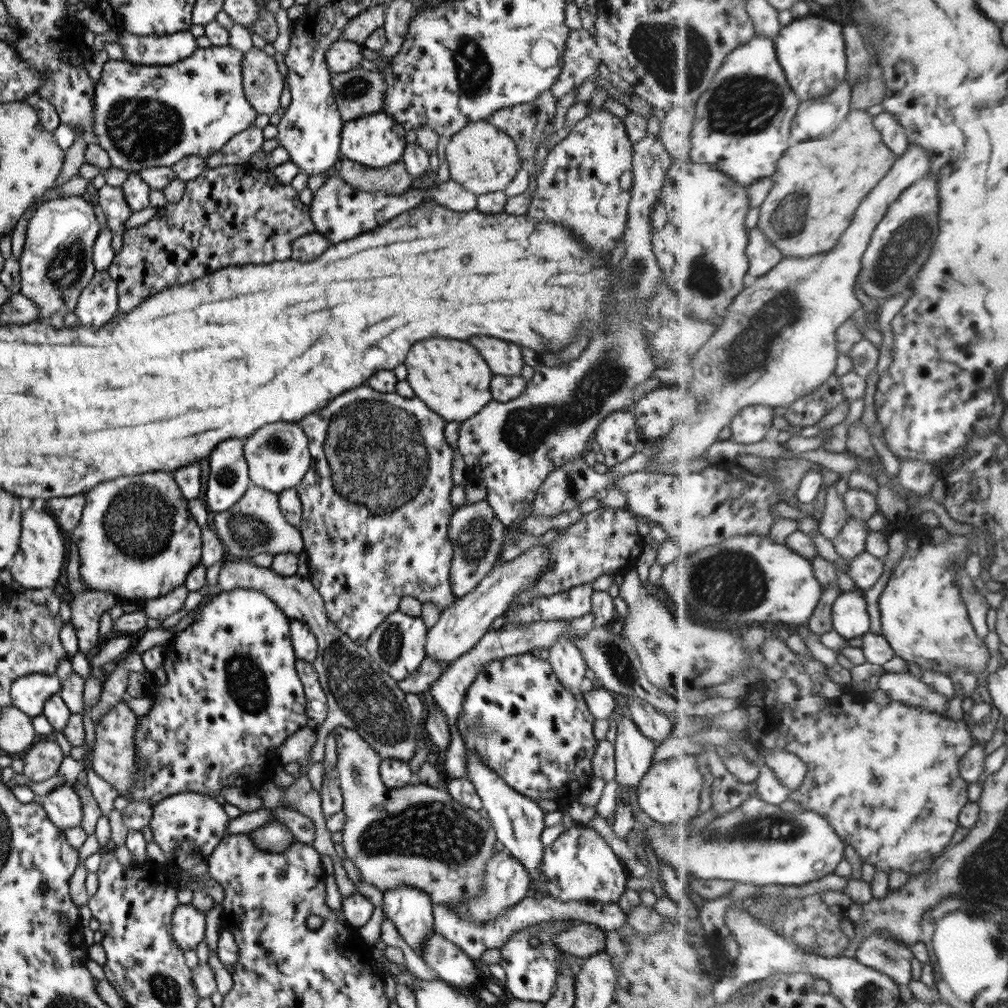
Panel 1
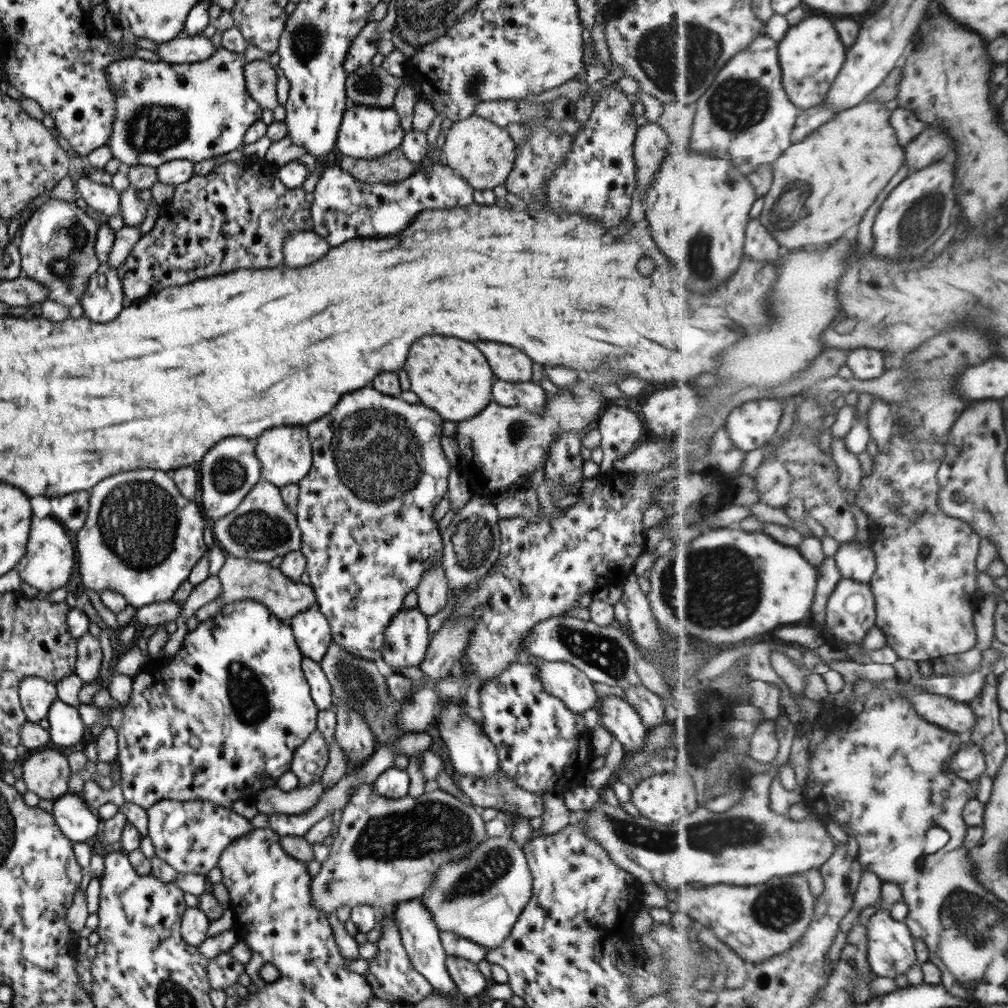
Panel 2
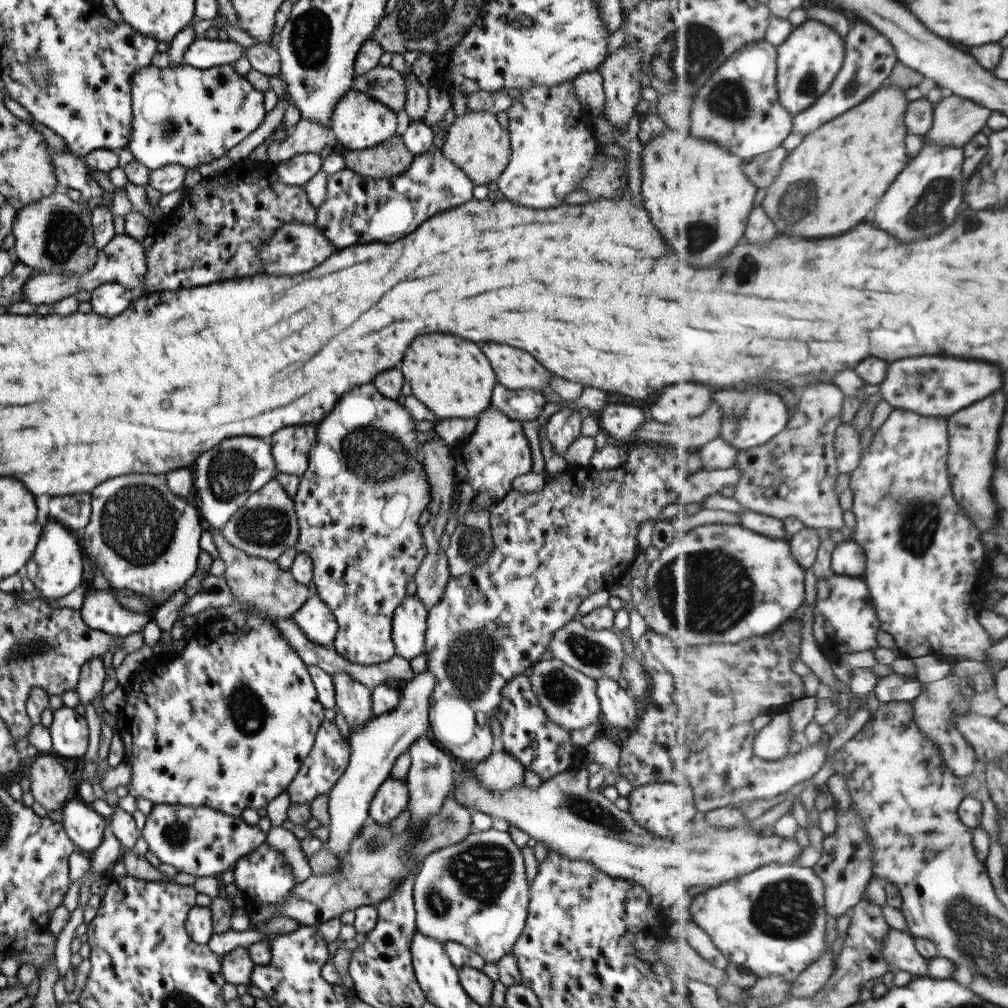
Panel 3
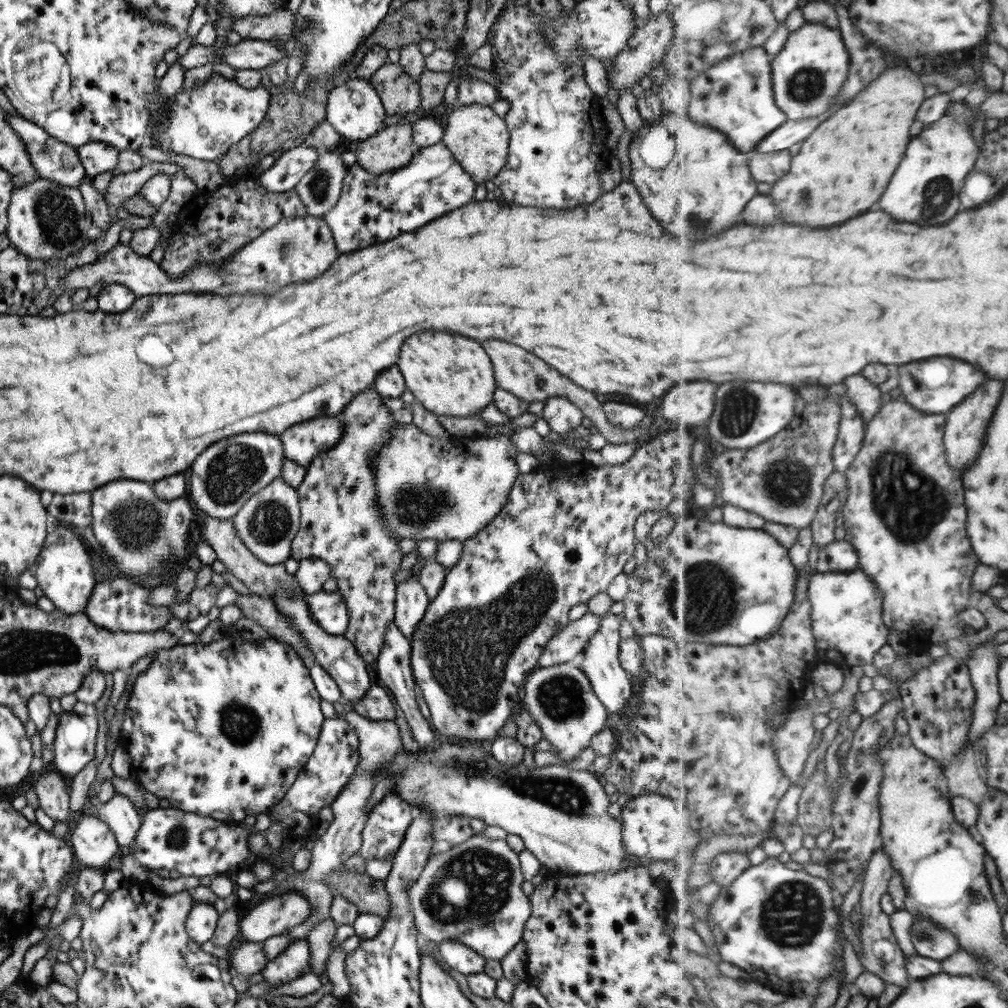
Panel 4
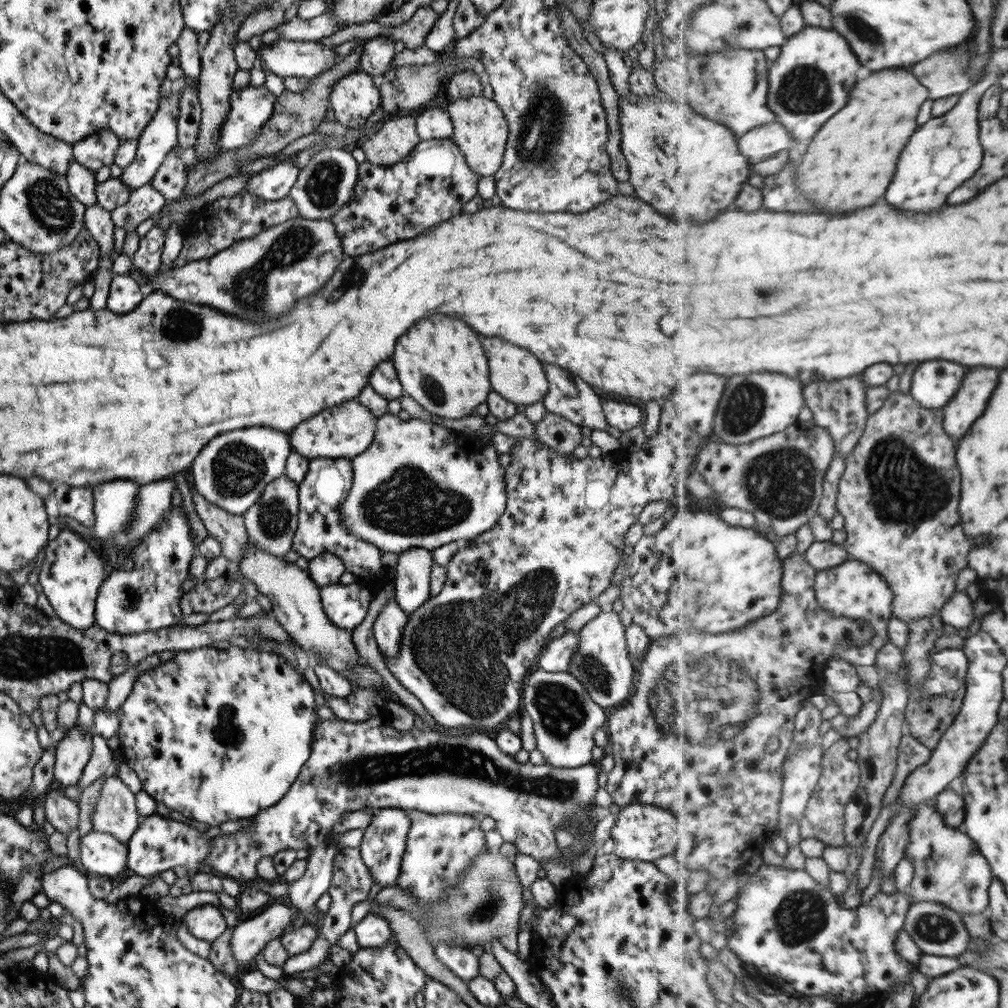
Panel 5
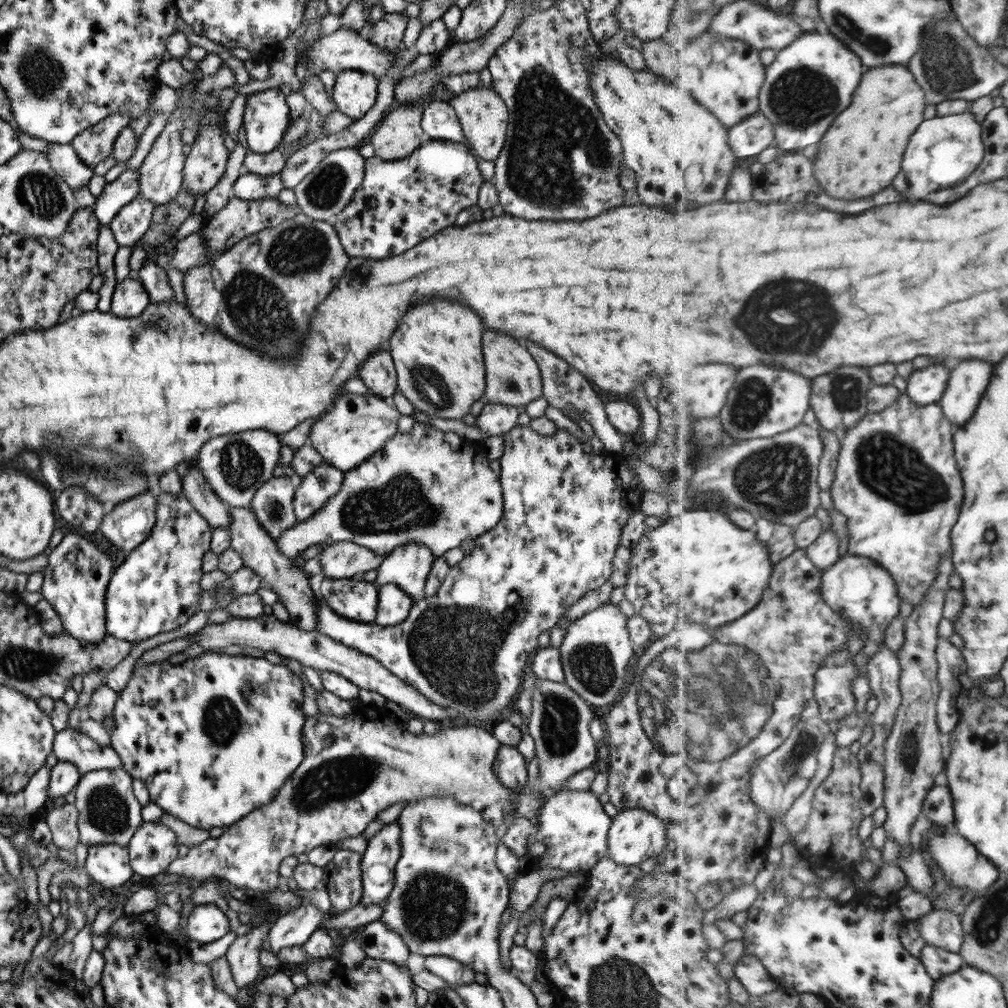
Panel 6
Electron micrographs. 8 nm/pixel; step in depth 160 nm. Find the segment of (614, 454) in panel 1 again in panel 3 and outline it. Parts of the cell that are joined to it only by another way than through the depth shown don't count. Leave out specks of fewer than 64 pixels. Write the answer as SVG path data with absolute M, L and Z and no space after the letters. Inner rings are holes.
M607 403L600 417L601 428L611 438L628 442L630 436L647 420L647 413L635 406Z

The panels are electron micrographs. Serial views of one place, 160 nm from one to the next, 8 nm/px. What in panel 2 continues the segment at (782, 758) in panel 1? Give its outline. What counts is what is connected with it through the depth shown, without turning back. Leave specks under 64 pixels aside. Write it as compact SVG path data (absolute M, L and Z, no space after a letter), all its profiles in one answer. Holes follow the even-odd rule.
M775 719L762 720L752 736L751 759L759 766L767 766L779 754L777 722Z

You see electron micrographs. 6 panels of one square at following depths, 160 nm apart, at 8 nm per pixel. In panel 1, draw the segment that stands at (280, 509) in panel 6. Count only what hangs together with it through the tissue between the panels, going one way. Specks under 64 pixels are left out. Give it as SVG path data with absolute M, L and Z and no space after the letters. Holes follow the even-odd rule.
M250 485L231 508L215 513L212 529L222 541L225 553L233 556L250 556L260 552L272 555L279 553L298 554L302 550L302 538L299 529L287 523L278 507L278 498L274 492Z

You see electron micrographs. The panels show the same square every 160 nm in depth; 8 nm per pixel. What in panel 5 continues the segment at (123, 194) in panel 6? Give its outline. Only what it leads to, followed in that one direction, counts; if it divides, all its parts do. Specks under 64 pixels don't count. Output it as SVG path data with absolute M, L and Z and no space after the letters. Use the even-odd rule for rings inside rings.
M173 89L168 96L158 98L158 102L159 106L157 111L145 125L145 128L141 131L140 136L136 140L134 160L122 169L122 173L119 176L121 182L130 190L130 192L135 190L135 188L139 188L150 182L157 167L161 164L163 157L177 144L175 139L175 126L178 115L178 94L175 93L175 90Z

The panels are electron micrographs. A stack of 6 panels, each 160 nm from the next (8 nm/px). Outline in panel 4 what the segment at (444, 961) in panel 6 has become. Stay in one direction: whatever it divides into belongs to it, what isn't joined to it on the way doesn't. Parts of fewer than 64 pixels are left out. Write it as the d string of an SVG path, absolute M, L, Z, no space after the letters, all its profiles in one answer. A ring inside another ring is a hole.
M442 941L437 944L437 947L440 957L452 970L465 976L483 971L485 959L464 944L456 941Z

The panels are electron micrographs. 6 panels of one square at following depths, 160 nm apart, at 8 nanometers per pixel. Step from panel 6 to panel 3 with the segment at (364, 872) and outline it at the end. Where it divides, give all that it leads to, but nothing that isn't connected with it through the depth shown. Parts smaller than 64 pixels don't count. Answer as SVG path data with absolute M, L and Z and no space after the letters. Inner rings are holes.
M384 778L369 804L368 818L379 826L388 826L408 804L404 779Z

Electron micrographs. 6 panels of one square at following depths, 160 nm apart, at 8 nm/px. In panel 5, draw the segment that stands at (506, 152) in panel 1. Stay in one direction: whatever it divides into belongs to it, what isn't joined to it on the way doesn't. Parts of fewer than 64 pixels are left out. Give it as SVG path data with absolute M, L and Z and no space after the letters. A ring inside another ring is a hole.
M469 96L450 100L446 112L453 127L452 142L463 155L465 164L480 177L491 176L500 167L508 135L507 123L501 110L492 99Z

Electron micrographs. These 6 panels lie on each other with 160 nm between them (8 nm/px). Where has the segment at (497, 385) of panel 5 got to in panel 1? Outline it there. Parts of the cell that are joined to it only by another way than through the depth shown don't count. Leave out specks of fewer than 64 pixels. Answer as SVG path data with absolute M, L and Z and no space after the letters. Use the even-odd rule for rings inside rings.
M473 336L467 342L473 344L473 348L477 348L479 356L485 360L485 364L493 374L519 376L524 363L515 344L505 340L495 340L489 336Z

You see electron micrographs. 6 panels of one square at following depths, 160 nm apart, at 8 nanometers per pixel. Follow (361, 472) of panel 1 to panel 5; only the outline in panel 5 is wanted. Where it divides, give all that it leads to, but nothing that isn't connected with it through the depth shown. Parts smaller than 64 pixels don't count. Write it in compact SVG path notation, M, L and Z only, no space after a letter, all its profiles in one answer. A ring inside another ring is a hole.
M345 458L308 462L307 472L298 484L298 523L290 545L299 557L305 559L315 558L325 552L338 556L343 563L344 572L350 572L357 585L375 595L389 581L388 569L381 565L382 552L373 544L348 533L340 521L340 508L351 483L351 463Z

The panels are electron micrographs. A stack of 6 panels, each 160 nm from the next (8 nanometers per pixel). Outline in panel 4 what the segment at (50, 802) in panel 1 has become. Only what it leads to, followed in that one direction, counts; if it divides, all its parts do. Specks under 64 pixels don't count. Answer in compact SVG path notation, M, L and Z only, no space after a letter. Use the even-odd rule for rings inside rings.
M81 815L71 830L70 839L67 840L72 848L73 861L81 868L95 868L102 871L107 869L109 860L119 855L119 846L109 828L94 816Z

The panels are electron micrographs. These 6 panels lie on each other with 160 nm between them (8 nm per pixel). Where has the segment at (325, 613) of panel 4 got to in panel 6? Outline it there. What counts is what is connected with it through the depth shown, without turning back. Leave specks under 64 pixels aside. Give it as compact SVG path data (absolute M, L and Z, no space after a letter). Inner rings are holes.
M331 579L321 581L319 594L326 605L341 618L371 623L376 615L378 587L363 579Z

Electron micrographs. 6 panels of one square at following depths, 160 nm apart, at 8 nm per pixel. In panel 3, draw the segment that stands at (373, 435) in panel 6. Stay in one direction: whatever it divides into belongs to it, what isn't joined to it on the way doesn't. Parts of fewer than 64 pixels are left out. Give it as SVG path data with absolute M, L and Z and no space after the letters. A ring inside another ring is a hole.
M315 424L294 425L267 437L277 472L301 476L308 467L308 453L315 444Z

